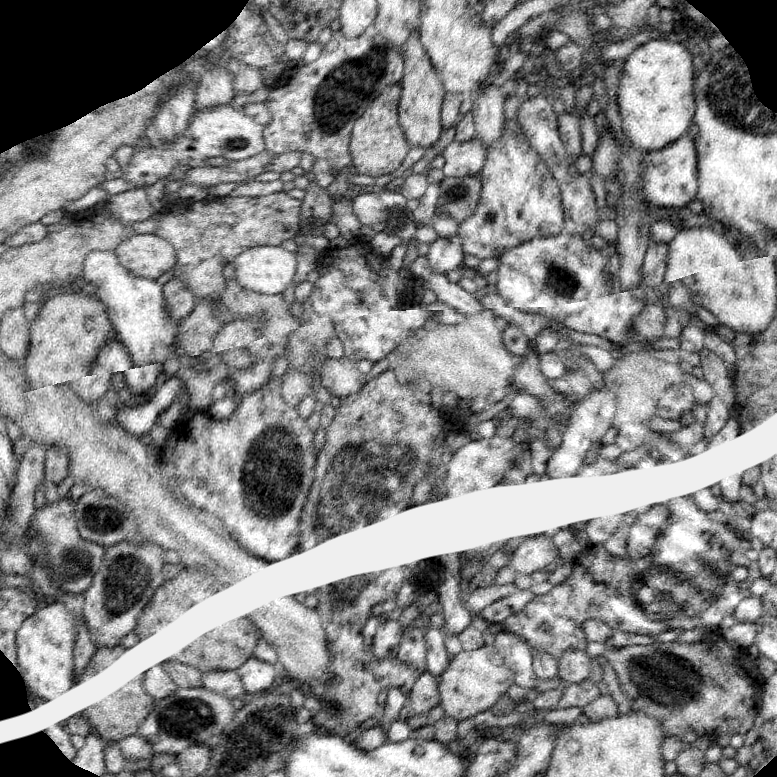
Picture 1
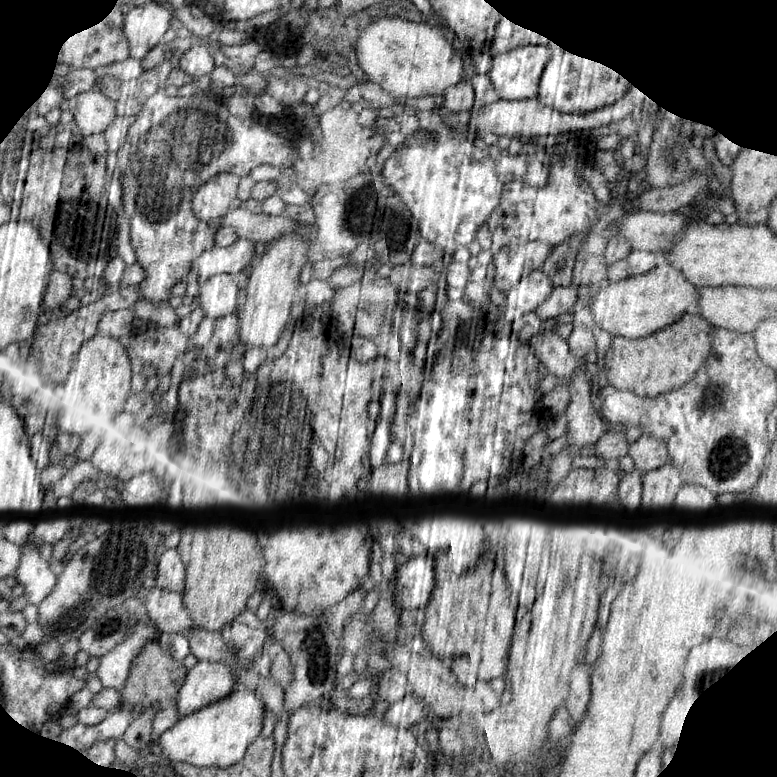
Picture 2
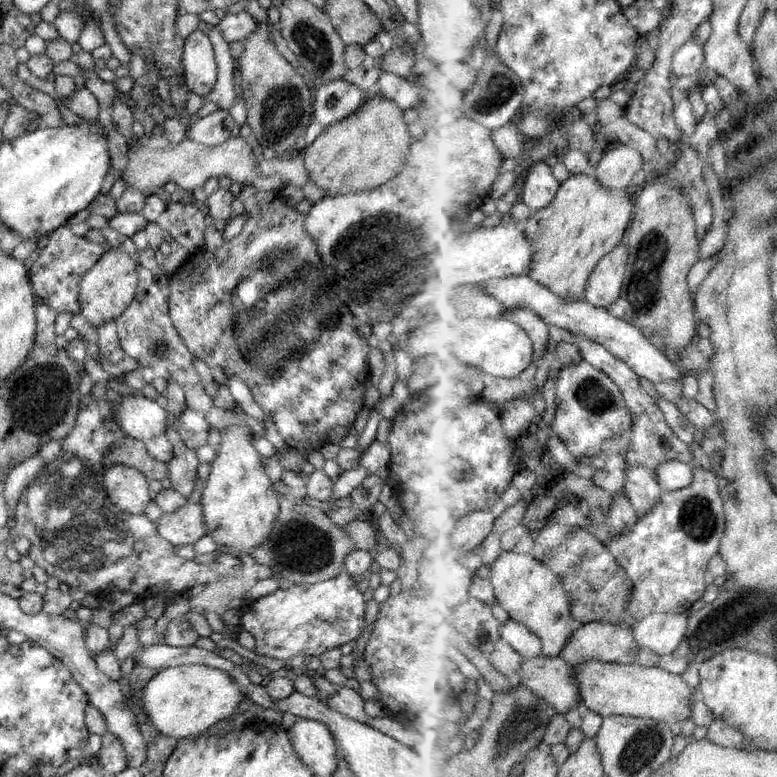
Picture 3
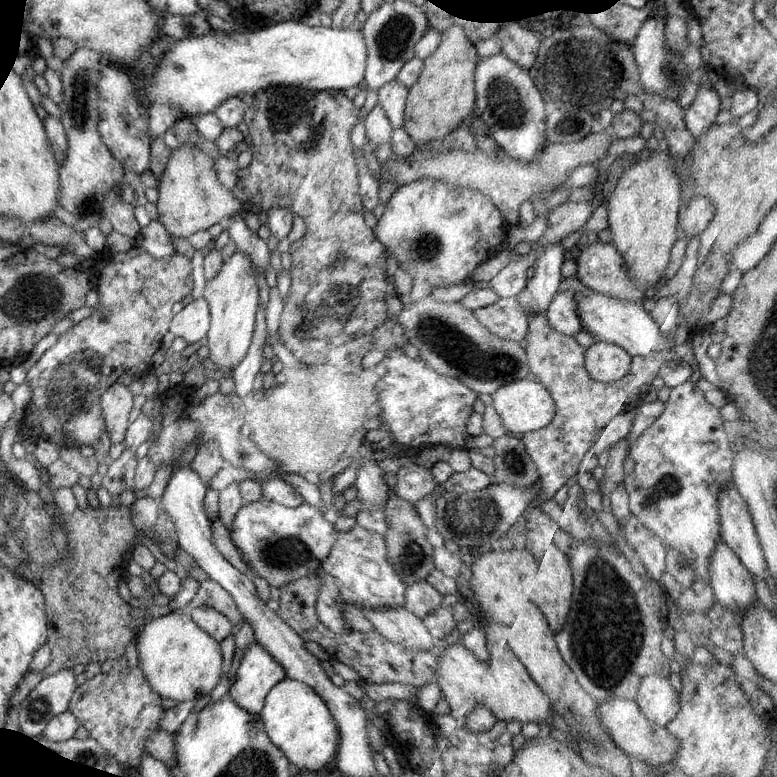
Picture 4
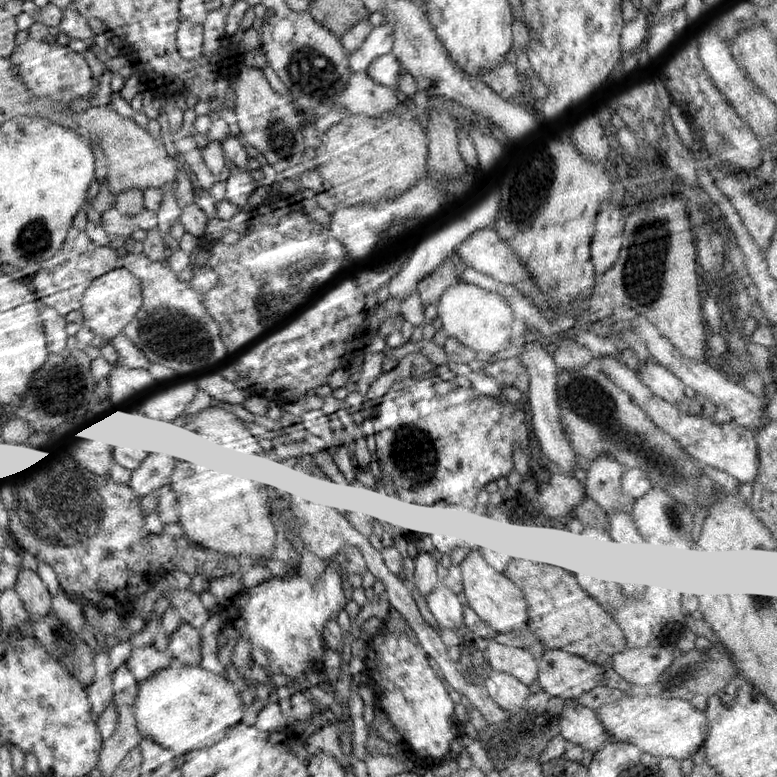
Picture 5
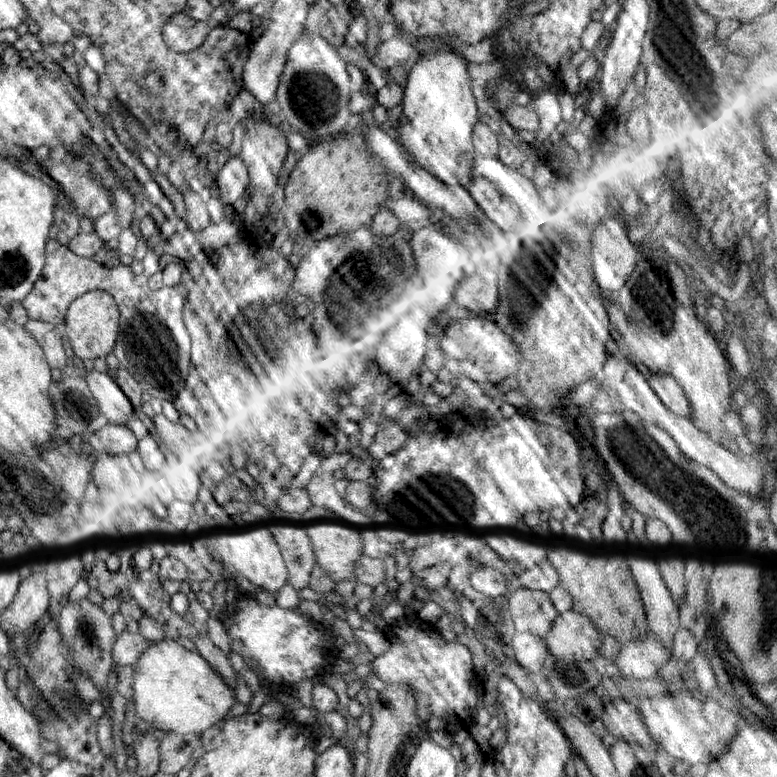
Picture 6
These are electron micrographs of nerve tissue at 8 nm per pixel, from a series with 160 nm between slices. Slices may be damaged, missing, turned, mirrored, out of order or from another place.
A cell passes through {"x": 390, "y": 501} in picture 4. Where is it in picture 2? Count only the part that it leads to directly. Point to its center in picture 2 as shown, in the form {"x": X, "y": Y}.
{"x": 560, "y": 267}

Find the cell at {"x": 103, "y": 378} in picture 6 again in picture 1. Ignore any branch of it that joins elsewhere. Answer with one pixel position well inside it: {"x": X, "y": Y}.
{"x": 592, "y": 416}

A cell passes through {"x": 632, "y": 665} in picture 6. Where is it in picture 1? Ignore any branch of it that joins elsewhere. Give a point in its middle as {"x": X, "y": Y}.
{"x": 357, "y": 11}

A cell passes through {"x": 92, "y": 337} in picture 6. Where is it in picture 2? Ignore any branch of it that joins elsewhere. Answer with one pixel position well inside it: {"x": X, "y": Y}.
{"x": 97, "y": 387}

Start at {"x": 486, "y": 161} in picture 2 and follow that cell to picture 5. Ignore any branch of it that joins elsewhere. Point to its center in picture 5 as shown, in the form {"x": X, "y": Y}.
{"x": 285, "y": 622}

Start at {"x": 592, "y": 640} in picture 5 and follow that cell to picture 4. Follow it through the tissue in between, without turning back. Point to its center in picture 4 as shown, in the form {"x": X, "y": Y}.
{"x": 513, "y": 589}

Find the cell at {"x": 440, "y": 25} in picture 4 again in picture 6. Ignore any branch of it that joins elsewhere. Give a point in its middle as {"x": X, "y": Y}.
{"x": 328, "y": 21}

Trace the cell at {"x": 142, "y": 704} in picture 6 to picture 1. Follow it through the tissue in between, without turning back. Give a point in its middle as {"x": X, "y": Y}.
{"x": 736, "y": 277}

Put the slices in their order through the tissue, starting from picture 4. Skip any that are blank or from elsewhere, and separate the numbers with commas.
4, 1, 2, 3, 5, 6

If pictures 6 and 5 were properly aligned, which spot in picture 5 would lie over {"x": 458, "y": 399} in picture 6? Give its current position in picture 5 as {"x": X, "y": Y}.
{"x": 437, "y": 364}

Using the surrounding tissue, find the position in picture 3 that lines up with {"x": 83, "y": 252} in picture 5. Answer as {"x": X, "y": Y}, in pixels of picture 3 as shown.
{"x": 77, "y": 250}

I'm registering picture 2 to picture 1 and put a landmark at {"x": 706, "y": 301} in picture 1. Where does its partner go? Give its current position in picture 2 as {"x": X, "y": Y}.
{"x": 406, "y": 98}

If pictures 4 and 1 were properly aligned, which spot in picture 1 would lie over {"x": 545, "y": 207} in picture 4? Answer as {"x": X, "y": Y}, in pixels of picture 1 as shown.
{"x": 151, "y": 450}

